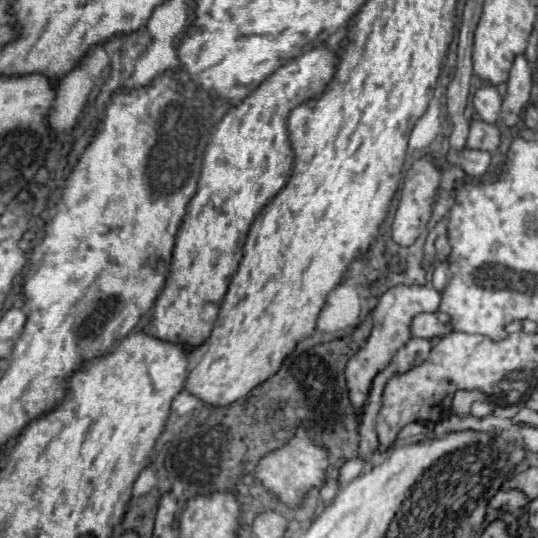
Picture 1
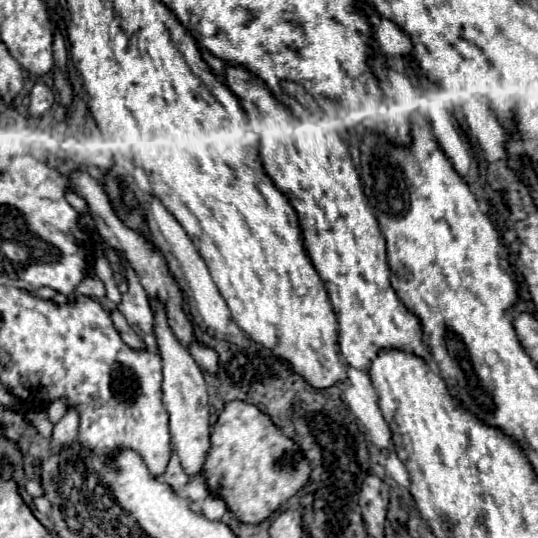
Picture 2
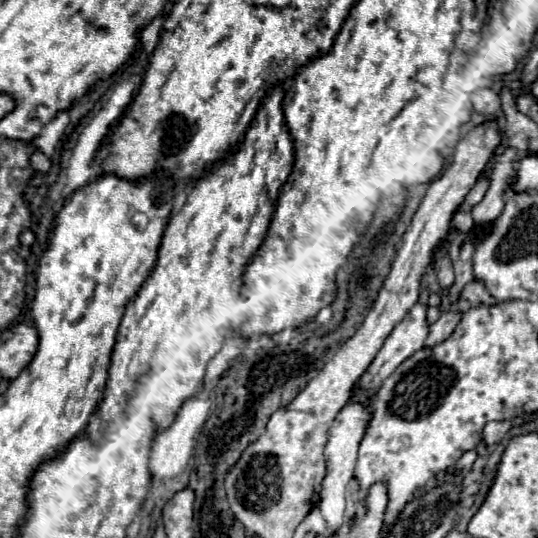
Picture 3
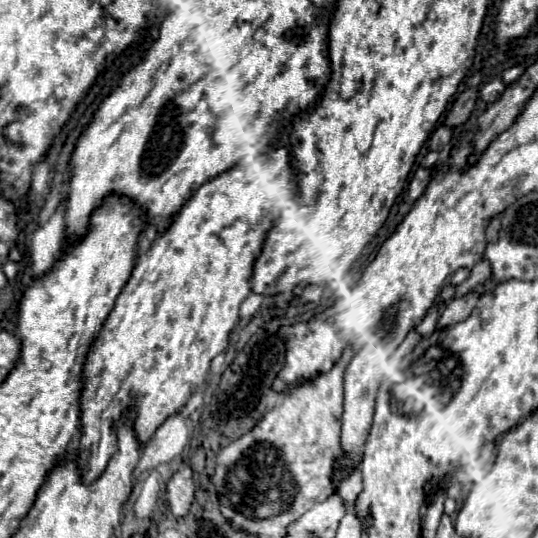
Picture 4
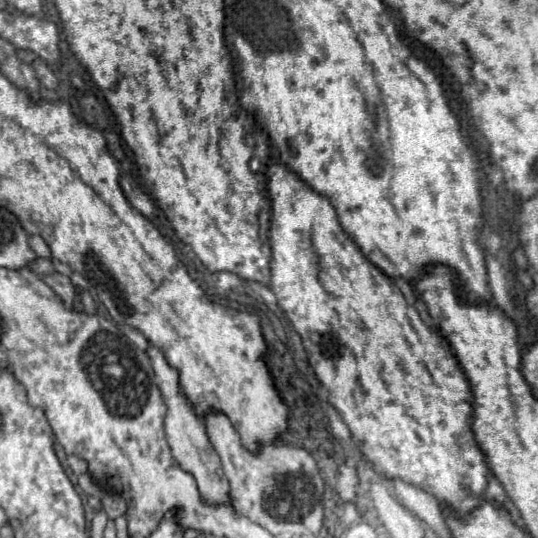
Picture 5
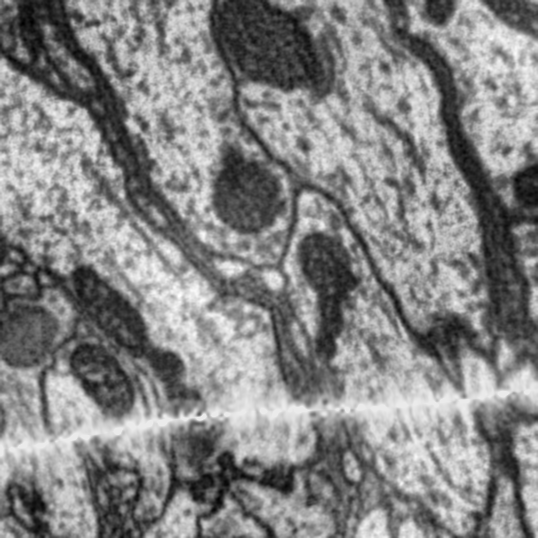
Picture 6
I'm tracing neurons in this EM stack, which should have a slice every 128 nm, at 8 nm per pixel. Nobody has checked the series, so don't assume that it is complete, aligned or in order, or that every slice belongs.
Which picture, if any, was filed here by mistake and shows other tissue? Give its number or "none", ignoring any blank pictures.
none

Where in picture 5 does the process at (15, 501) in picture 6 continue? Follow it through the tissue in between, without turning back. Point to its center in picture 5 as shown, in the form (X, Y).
(6, 533)

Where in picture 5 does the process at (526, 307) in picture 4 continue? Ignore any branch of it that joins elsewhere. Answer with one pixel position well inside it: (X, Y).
(101, 395)

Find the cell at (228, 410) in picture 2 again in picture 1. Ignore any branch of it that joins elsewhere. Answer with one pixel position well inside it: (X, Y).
(284, 476)

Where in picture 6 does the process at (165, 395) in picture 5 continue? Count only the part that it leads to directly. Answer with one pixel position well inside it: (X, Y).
(229, 524)

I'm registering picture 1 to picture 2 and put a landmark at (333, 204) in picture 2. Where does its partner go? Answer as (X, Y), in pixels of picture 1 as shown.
(228, 194)

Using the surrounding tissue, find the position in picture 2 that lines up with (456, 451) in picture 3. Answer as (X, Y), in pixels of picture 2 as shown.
(76, 453)

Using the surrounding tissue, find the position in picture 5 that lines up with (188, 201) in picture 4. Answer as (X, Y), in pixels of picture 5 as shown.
(338, 213)

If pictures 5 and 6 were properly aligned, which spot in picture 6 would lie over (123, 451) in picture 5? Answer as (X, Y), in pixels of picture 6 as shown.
(125, 445)

